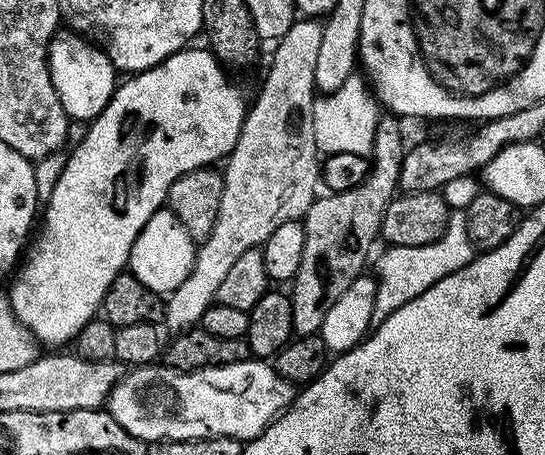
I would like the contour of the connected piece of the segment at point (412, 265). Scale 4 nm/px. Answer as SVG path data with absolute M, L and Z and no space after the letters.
M452 209L447 223L447 231L440 240L422 247L389 246L386 253L379 259L375 271L377 278L374 314L371 315L371 330L381 326L386 319L398 311L410 300L417 298L438 279L460 270L472 261L476 250L469 241L466 232L465 209Z

